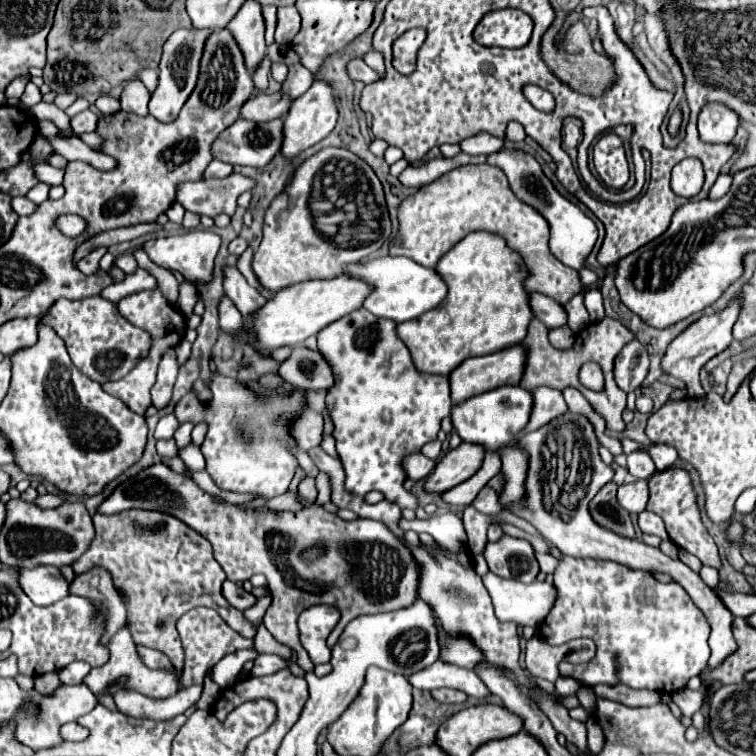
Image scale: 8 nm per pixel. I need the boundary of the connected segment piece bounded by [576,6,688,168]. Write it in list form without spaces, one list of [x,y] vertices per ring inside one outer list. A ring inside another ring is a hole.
[[[606,6],[586,7],[582,14],[585,17],[592,16],[597,19],[604,52],[614,60],[614,68],[618,74],[616,84],[604,96],[600,96],[600,98],[604,98],[604,108],[598,108],[598,114],[578,114],[576,116],[582,120],[582,134],[584,134],[582,142],[592,144],[592,136],[596,136],[596,132],[606,132],[608,128],[612,128],[612,124],[634,124],[634,132],[630,140],[631,146],[634,143],[634,146],[640,146],[640,148],[646,148],[648,152],[652,152],[652,160],[656,160],[656,168],[668,168],[668,164],[672,164],[672,160],[680,160],[680,156],[684,156],[684,152],[688,152],[688,148],[680,148],[680,152],[670,150],[670,148],[660,148],[660,144],[664,146],[660,126],[674,94],[666,92],[666,90],[658,90],[652,84],[644,66],[638,62],[638,58],[634,56],[632,50],[626,50],[626,44],[617,35],[613,18]]]

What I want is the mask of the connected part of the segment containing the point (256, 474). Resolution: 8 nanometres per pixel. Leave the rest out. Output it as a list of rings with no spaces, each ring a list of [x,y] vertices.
[[[214,374],[212,394],[212,402],[202,404],[194,392],[188,392],[176,404],[174,416],[180,424],[208,424],[202,454],[206,458],[206,472],[212,476],[216,486],[232,492],[262,494],[266,498],[286,492],[298,468],[296,458],[288,450],[288,446],[294,444],[288,434],[288,422],[298,410],[304,408],[300,390],[296,390],[296,396],[288,396],[288,400],[252,400],[252,396],[240,388],[240,380]]]

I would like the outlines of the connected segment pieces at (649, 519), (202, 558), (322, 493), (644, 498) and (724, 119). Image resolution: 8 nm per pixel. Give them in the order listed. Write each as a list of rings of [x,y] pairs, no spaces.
[[[644,510],[644,512],[638,516],[638,524],[640,524],[640,530],[642,530],[644,534],[656,534],[656,536],[660,536],[662,540],[668,540],[664,522],[662,522],[656,514]]]
[[[124,510],[112,516],[94,514],[94,528],[96,540],[92,542],[92,548],[76,566],[72,566],[72,570],[74,574],[84,574],[98,566],[112,576],[114,586],[126,596],[128,628],[138,646],[160,650],[178,670],[182,670],[184,648],[176,622],[180,620],[180,614],[186,614],[196,606],[216,610],[232,630],[254,640],[256,626],[222,596],[222,582],[226,580],[224,570],[216,564],[208,540],[200,538],[198,532],[192,532],[170,514],[152,510]]]
[[[320,472],[316,476],[316,486],[318,486],[318,500],[316,500],[316,504],[322,504],[322,502],[330,500],[330,484],[328,484],[328,476],[324,476],[324,472]]]
[[[636,480],[632,484],[622,484],[616,496],[620,506],[632,514],[640,514],[648,502],[648,484],[646,480]]]
[[[710,102],[698,116],[698,132],[704,142],[730,142],[738,128],[738,114],[720,104]]]

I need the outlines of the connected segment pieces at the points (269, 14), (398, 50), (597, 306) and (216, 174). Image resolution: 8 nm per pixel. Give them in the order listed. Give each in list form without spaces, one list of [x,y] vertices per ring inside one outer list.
[[[264,6],[264,20],[266,20],[266,44],[270,46],[274,42],[276,30],[276,6]]]
[[[422,28],[408,30],[394,44],[394,68],[400,74],[412,74],[416,68],[416,54],[426,40],[426,32]]]
[[[586,290],[584,304],[590,312],[590,322],[600,322],[604,318],[604,306],[602,306],[600,290]]]
[[[212,160],[212,164],[208,164],[208,168],[204,170],[204,178],[224,178],[232,174],[232,166],[220,160]]]

